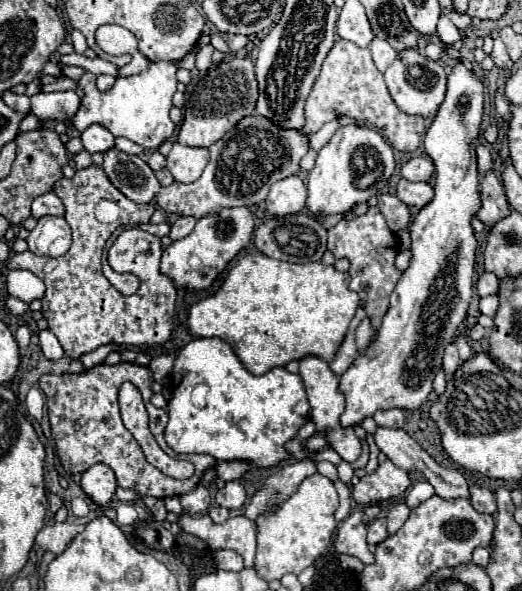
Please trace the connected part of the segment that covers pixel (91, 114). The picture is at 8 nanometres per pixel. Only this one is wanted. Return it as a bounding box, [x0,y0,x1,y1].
[73,61,177,151]

